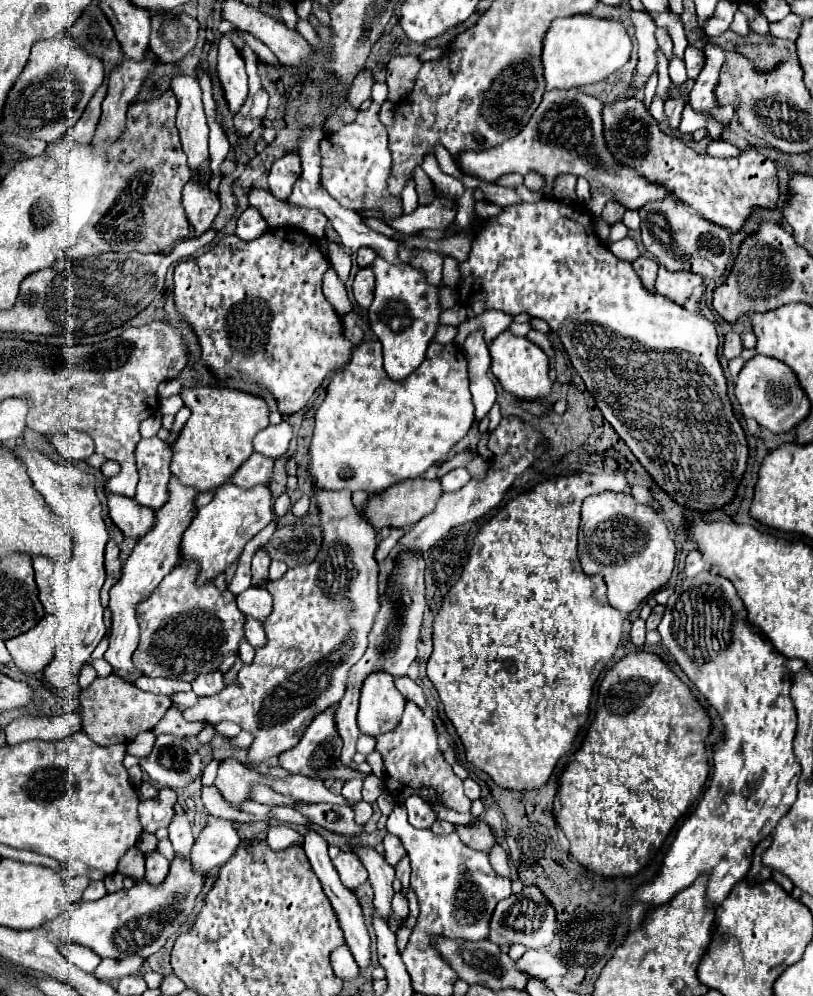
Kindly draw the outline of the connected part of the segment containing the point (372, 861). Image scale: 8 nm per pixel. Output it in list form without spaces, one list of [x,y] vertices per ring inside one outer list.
[[[346,836],[352,852],[360,858],[364,868],[368,870],[368,880],[374,888],[374,908],[384,914],[384,920],[388,920],[390,914],[390,900],[394,896],[392,890],[392,880],[394,880],[394,868],[380,856],[372,846],[360,844],[356,836]]]

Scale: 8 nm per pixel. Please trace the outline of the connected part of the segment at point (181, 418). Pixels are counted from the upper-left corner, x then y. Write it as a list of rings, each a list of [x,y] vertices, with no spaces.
[[[184,406],[176,416],[174,416],[174,424],[172,424],[172,428],[170,428],[170,438],[166,440],[166,444],[168,446],[172,446],[174,444],[174,440],[176,440],[176,436],[180,434],[180,430],[182,430],[182,426],[186,424],[186,420],[188,420],[188,416],[190,416],[190,410]]]

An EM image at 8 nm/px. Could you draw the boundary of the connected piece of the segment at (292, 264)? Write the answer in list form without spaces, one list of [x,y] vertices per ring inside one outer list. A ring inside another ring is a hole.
[[[270,228],[266,230],[262,236],[258,236],[252,242],[244,242],[238,236],[224,236],[212,250],[208,250],[206,254],[198,256],[198,258],[188,258],[184,262],[180,262],[176,266],[174,272],[174,300],[176,300],[176,310],[190,322],[192,330],[196,332],[200,346],[202,346],[202,354],[204,354],[204,364],[210,368],[212,374],[216,374],[216,378],[224,378],[224,376],[242,376],[244,380],[250,382],[260,382],[264,386],[270,388],[270,392],[274,394],[276,402],[278,402],[278,410],[284,416],[290,416],[294,412],[300,412],[306,402],[312,398],[312,394],[316,392],[316,388],[322,384],[322,380],[338,370],[344,368],[348,358],[350,358],[350,348],[352,344],[348,340],[344,340],[342,336],[342,322],[336,314],[336,310],[332,308],[332,304],[324,298],[322,294],[322,274],[326,272],[328,262],[324,258],[324,254],[318,248],[318,240],[312,238],[310,234],[306,234],[304,230],[298,228]]]

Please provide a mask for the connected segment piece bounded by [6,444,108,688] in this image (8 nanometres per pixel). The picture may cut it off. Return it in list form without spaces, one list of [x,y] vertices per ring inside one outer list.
[[[6,446],[10,454],[14,454],[18,460],[24,462],[28,476],[34,484],[34,488],[44,496],[48,506],[70,524],[76,536],[74,538],[74,554],[70,562],[66,564],[68,572],[68,592],[66,592],[66,604],[62,604],[60,614],[60,628],[58,628],[58,642],[56,642],[56,656],[54,660],[44,668],[44,678],[54,688],[70,688],[82,670],[82,666],[88,662],[92,650],[98,646],[98,642],[104,636],[104,624],[102,624],[102,604],[100,604],[100,586],[104,582],[104,546],[108,542],[108,530],[102,520],[102,506],[96,496],[96,478],[88,472],[82,472],[74,466],[64,466],[52,462],[48,456],[40,454],[38,450],[30,450],[24,446]]]

